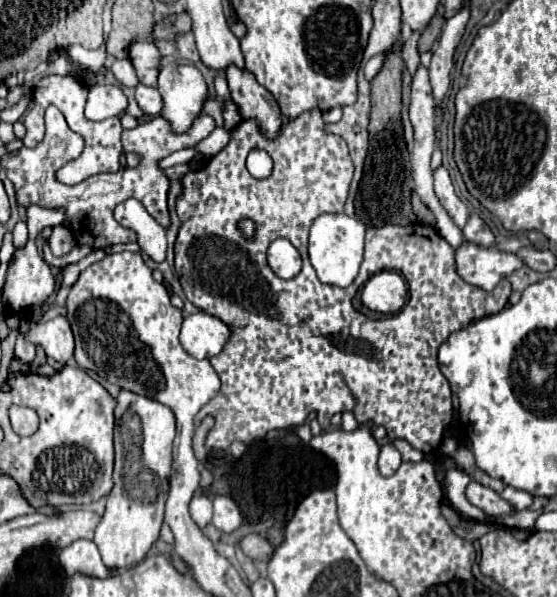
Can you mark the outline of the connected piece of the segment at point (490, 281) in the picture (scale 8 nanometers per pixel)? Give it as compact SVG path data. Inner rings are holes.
M465 242L455 248L455 270L467 282L481 290L493 290L513 270L523 268L523 260L517 254L501 252L497 248L481 248L473 242Z

